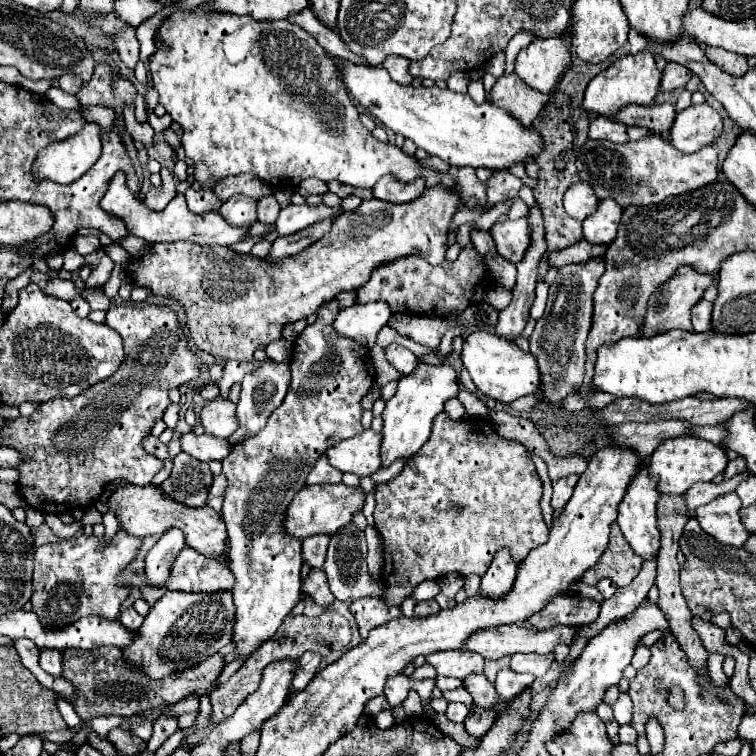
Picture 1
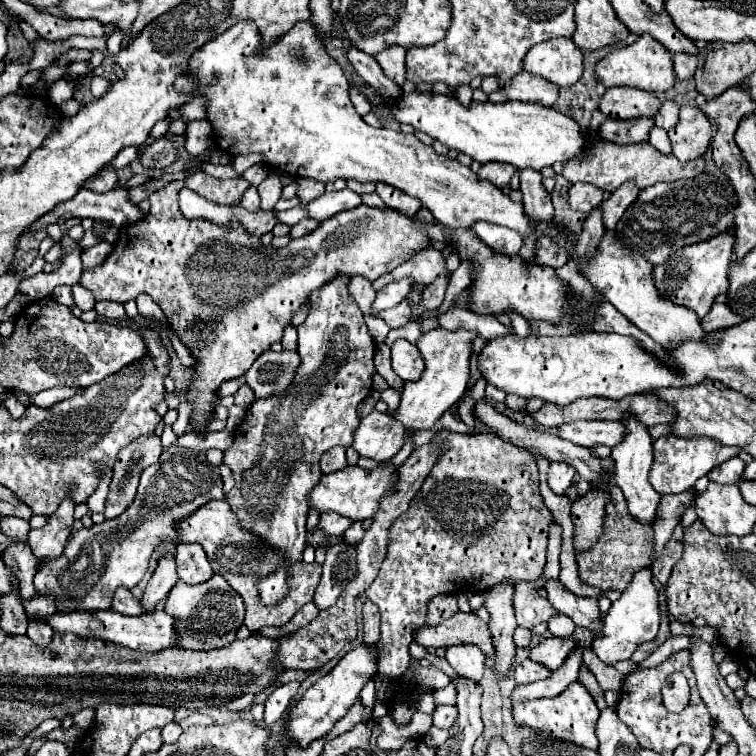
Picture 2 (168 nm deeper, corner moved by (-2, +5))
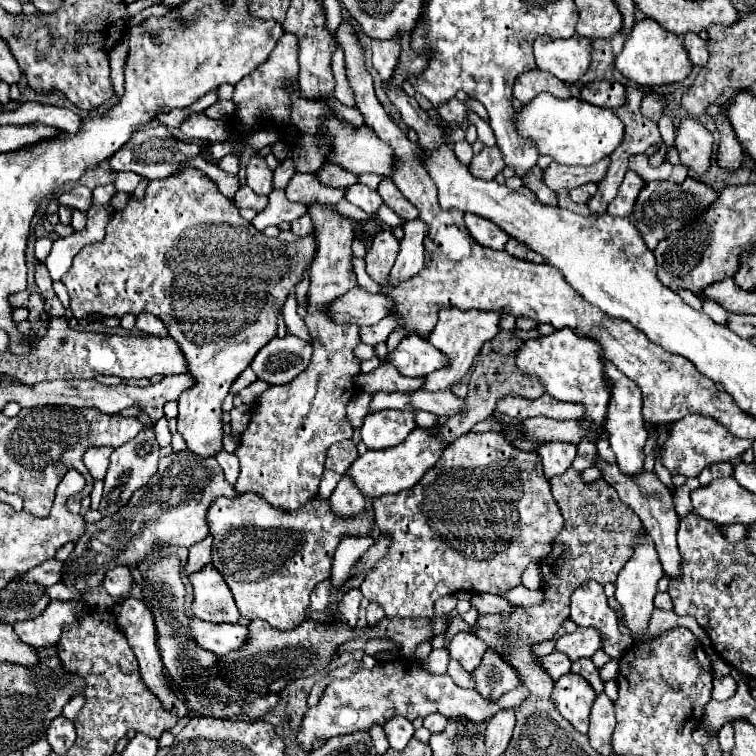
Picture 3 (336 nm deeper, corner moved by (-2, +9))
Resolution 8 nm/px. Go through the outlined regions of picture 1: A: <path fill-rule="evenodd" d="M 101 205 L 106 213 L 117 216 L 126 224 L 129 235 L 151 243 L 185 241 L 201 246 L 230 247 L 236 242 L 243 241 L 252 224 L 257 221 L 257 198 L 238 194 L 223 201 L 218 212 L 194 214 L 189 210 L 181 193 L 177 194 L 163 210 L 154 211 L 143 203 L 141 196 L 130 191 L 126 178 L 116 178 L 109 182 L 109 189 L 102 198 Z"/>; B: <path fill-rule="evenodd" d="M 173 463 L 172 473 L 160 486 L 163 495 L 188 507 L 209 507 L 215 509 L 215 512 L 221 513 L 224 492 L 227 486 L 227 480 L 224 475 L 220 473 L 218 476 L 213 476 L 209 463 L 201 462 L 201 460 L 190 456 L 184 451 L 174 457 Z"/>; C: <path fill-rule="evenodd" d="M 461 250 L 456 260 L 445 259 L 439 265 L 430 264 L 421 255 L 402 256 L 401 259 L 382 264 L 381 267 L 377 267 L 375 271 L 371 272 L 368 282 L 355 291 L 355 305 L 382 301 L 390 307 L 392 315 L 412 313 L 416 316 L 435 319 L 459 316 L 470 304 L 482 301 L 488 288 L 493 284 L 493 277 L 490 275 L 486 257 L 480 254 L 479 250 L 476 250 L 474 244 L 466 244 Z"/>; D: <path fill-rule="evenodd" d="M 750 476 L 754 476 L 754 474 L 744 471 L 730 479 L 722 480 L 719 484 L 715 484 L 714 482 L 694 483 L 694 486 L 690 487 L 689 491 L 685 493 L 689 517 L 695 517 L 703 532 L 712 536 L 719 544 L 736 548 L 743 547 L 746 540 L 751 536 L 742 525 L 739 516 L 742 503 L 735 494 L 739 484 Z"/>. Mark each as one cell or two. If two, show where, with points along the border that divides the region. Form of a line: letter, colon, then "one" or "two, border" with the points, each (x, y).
A: two, border (220, 211), (219, 213), (230, 224), (249, 228)
B: two, border (213, 476), (203, 503), (204, 506)
C: one
D: two, border (734, 492), (724, 493), (707, 503), (701, 504), (694, 511), (695, 516)

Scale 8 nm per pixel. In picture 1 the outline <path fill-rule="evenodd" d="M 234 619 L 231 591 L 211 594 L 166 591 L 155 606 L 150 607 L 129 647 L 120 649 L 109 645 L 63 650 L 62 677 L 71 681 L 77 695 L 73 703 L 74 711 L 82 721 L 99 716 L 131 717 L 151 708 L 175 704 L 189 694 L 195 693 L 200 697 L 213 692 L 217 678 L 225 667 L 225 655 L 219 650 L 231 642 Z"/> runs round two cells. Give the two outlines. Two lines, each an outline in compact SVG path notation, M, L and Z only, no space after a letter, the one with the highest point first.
M166 591L155 606L150 607L129 647L121 648L124 665L145 673L149 680L161 680L183 669L194 668L231 642L234 619L231 591L211 594Z
M97 647L89 649L65 649L63 650L63 672L62 677L75 687L76 699L73 703L74 711L82 721L92 720L99 716L126 716L131 717L135 714L145 712L151 708L158 708L159 706L166 706L167 704L175 704L182 698L189 694L195 693L198 697L204 694L213 692L216 687L217 678L222 669L225 667L225 655L223 653L216 653L209 656L207 660L195 665L194 668L183 669L180 673L173 673L172 676L163 677L161 680L149 680L145 673L134 671L124 665L122 650L118 647Z

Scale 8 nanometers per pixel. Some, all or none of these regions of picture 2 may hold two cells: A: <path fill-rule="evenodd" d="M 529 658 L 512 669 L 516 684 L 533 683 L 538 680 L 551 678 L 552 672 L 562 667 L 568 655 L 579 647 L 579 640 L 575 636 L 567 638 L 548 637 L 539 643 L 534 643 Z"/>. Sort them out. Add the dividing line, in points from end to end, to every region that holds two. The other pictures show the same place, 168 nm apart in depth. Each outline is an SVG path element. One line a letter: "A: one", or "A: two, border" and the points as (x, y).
A: two, border (528, 658), (544, 664), (552, 671)

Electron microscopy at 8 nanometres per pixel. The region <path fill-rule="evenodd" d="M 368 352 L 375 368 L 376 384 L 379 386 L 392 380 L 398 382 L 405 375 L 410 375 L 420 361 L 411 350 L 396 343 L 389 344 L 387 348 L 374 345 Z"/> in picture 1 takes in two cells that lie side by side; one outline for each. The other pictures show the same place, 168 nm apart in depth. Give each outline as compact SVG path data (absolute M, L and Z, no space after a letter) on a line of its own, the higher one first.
M396 343L389 344L385 348L385 358L393 368L396 368L403 375L410 375L414 372L414 369L417 368L420 361L411 350Z
M374 345L374 347L369 349L368 352L375 368L376 384L382 386L386 383L392 382L392 380L398 382L405 377L405 375L398 372L396 368L393 368L393 366L386 361L385 348L381 348L380 345Z

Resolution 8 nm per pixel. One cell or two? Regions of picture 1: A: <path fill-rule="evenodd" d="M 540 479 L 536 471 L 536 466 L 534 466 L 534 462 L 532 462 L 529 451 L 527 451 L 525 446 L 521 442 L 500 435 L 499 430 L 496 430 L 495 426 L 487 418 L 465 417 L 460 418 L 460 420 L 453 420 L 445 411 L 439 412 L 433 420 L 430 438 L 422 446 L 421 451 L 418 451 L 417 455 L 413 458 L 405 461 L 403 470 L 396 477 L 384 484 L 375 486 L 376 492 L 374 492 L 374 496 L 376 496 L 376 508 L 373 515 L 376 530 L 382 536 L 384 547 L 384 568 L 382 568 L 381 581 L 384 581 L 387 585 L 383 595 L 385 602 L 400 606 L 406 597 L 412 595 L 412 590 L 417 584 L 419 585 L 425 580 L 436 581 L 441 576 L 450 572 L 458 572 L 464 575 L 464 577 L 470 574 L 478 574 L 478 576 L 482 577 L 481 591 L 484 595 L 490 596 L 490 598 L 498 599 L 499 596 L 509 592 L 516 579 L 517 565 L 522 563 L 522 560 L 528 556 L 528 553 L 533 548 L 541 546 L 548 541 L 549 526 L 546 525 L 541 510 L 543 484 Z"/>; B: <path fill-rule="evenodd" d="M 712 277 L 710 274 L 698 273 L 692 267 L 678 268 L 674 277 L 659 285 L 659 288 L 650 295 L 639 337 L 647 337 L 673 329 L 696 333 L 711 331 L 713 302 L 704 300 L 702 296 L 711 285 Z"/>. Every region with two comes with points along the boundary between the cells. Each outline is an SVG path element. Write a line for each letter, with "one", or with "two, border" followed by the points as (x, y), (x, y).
A: two, border (517, 564), (510, 550), (506, 546), (501, 546), (480, 576)
B: two, border (702, 298), (690, 311), (690, 322), (693, 330)

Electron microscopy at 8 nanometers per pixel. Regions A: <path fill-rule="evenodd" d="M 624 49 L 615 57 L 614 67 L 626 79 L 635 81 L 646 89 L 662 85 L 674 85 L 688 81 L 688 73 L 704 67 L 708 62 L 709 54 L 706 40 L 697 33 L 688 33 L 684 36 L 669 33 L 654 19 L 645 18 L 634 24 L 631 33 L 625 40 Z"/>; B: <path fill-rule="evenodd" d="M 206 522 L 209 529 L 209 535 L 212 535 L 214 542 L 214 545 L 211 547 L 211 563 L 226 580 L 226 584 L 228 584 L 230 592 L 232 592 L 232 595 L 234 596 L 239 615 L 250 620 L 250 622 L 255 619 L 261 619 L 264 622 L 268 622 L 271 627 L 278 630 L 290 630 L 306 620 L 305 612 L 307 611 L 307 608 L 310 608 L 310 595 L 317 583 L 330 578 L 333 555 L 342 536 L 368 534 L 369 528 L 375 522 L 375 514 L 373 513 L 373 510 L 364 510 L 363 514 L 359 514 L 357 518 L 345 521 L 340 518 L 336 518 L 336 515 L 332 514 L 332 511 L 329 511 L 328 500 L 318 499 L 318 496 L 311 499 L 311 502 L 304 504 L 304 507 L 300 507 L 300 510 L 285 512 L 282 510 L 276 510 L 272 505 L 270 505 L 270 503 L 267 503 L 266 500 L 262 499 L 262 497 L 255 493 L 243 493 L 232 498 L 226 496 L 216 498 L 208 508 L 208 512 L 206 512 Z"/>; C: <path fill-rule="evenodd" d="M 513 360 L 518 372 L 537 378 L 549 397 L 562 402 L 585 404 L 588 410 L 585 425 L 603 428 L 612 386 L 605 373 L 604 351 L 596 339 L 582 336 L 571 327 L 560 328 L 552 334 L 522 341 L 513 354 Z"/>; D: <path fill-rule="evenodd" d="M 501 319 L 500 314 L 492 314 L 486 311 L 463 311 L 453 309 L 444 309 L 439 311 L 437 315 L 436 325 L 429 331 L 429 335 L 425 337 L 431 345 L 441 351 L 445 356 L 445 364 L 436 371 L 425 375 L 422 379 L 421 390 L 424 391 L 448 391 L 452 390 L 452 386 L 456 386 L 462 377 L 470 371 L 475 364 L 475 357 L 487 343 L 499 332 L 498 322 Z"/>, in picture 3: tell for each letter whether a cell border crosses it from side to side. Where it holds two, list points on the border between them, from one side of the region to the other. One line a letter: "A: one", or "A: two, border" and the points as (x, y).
A: two, border (680, 37), (688, 61), (694, 69)
B: one
C: one
D: one

